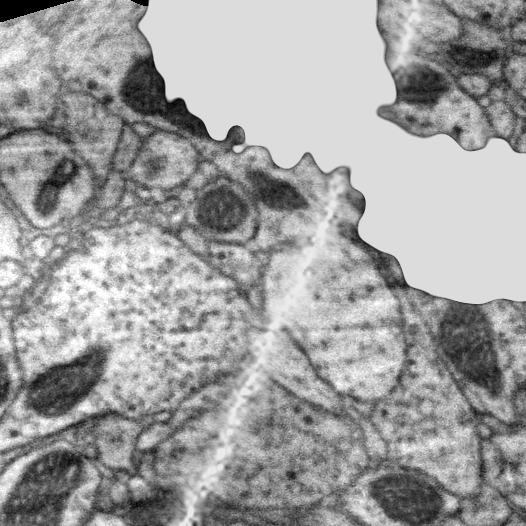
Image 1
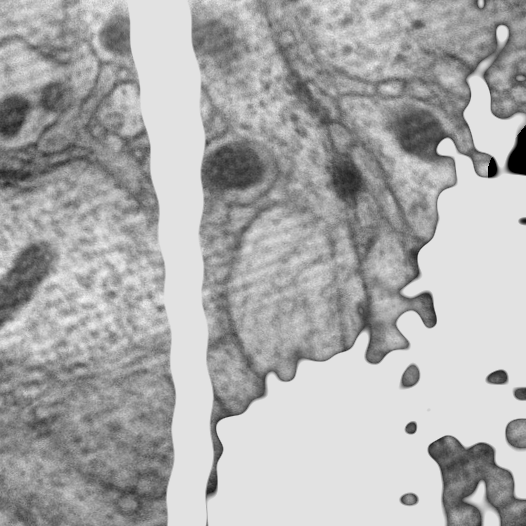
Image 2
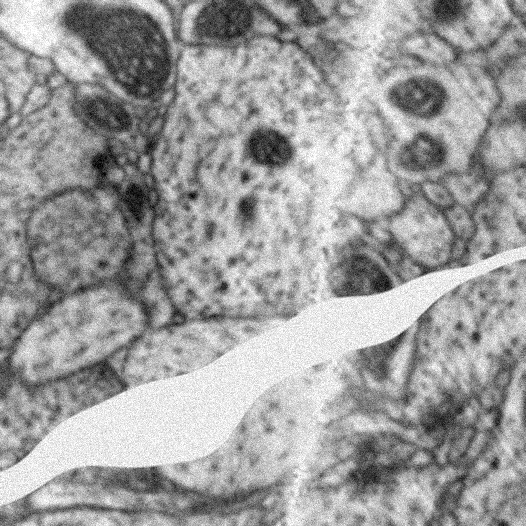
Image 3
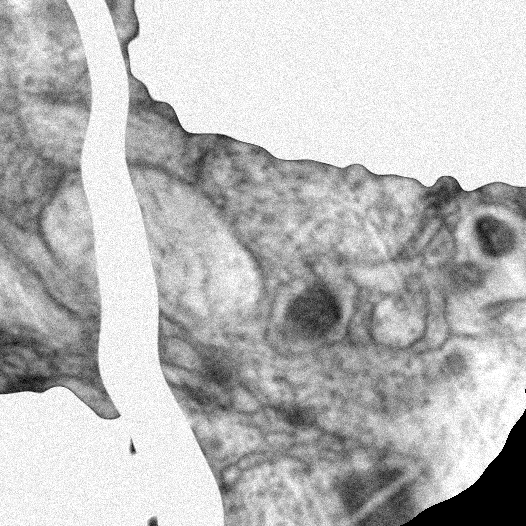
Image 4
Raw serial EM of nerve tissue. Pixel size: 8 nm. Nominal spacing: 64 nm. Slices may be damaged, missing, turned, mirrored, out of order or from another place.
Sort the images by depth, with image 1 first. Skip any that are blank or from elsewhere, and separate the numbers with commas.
1, 2, 4, 3

